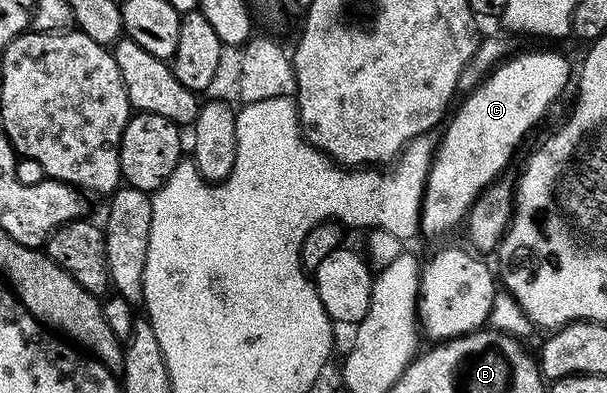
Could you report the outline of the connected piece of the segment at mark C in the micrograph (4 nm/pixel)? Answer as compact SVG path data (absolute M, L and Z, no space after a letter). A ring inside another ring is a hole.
M521 52L501 61L480 85L468 93L457 113L444 125L445 137L439 140L433 153L433 165L427 178L425 197L421 199L421 232L429 236L445 236L452 228L460 229L469 214L469 207L478 196L502 175L509 159L517 152L521 139L540 122L545 111L557 100L557 95L571 84L569 64L557 52Z

